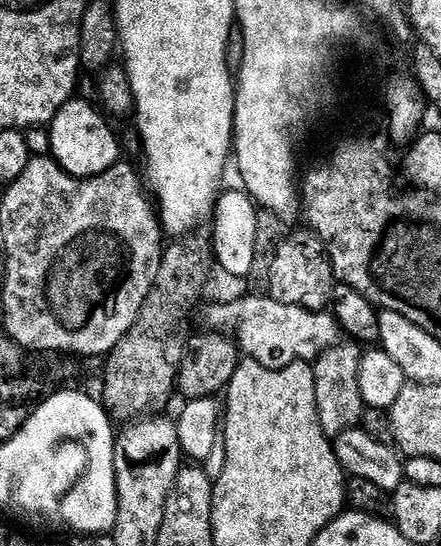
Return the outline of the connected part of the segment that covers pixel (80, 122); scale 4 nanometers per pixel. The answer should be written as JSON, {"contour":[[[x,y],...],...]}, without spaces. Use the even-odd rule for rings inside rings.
{"contour":[[[68,100],[57,112],[53,123],[48,125],[52,159],[70,176],[98,176],[112,168],[123,156],[119,136],[113,133],[110,121],[103,115],[100,107],[88,104],[85,100]]]}

